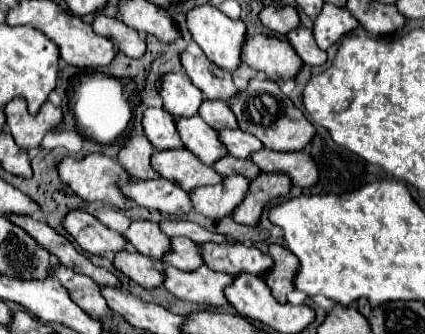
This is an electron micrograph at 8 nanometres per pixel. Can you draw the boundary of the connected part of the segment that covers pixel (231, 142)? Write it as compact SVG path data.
M224 129L224 131L220 131L220 141L226 145L228 153L236 159L248 159L252 153L262 149L262 143L254 135L246 133L242 129L234 129L234 131Z

